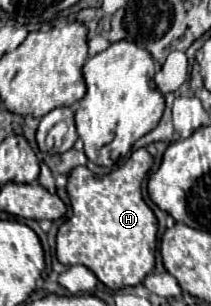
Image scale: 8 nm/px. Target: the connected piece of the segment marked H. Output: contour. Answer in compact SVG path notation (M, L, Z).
M145 147L135 149L131 157L107 175L95 175L87 167L75 167L69 173L67 195L73 215L57 233L57 259L63 265L85 265L109 289L133 287L155 267L157 217L143 201L141 183L153 165Z

